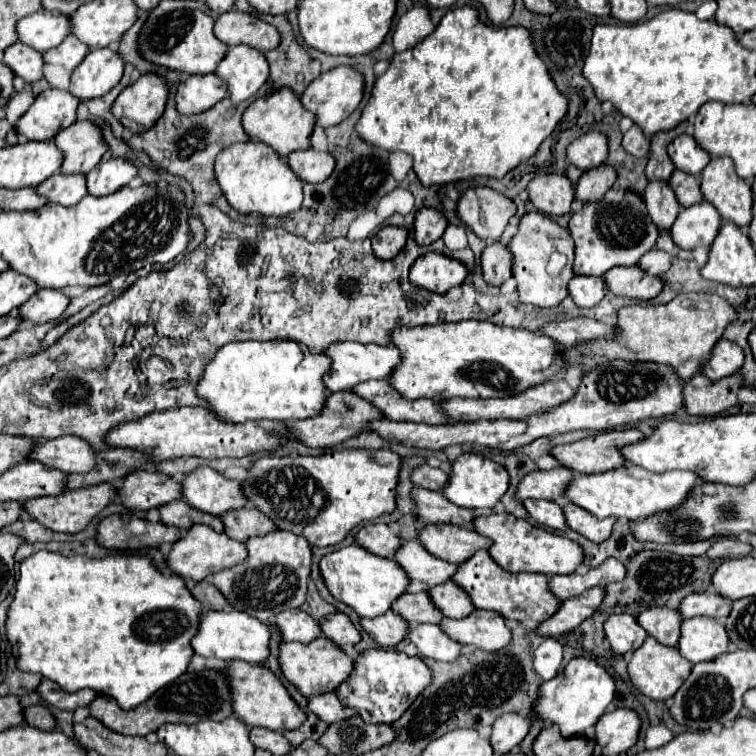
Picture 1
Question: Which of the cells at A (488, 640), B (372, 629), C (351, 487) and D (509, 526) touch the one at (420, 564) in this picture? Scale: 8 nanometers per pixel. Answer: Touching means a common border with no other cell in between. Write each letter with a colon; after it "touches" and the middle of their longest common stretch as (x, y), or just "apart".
A: apart
B: apart
C: apart
D: apart

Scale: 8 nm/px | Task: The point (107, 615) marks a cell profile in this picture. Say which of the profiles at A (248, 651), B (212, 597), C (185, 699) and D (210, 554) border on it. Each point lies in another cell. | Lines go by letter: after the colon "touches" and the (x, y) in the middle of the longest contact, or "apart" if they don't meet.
A: touches (197, 632)
B: touches (198, 599)
C: touches (143, 701)
D: touches (177, 574)

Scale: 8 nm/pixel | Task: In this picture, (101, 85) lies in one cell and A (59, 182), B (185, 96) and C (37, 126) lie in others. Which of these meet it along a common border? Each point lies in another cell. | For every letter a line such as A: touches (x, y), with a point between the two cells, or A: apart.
A: apart
B: apart
C: touches (73, 95)

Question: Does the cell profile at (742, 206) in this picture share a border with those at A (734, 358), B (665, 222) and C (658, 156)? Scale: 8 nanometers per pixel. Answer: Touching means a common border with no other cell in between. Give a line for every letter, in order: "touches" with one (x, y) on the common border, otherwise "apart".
A: apart
B: apart
C: apart

